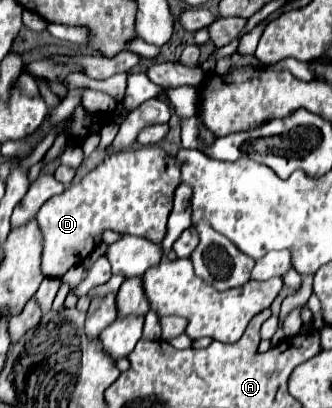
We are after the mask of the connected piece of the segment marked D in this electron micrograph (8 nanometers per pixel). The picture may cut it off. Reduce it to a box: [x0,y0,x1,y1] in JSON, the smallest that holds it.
[37,147,179,277]

